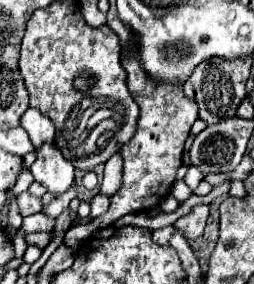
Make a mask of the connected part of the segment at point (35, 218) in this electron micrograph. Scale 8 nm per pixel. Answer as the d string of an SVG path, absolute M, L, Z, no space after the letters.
M36 213L36 215L26 217L26 219L22 221L20 231L24 231L26 235L28 235L28 233L38 233L38 231L52 231L52 229L54 229L54 223L56 223L54 219L48 219L46 215Z

